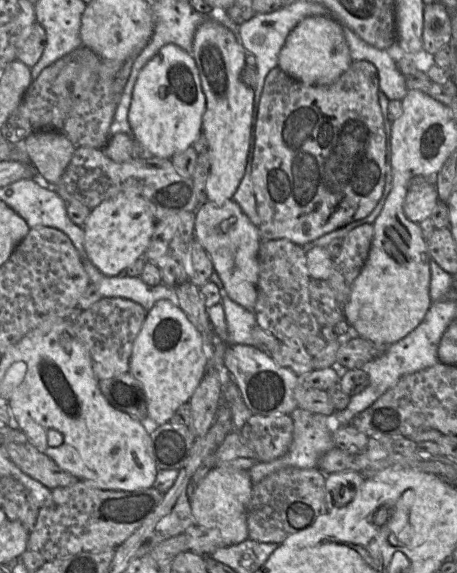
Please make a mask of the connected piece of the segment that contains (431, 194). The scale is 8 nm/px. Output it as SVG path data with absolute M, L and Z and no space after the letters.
M433 178L433 182L410 187L403 204L404 214L409 220L418 224L430 218L438 201L438 194Z

